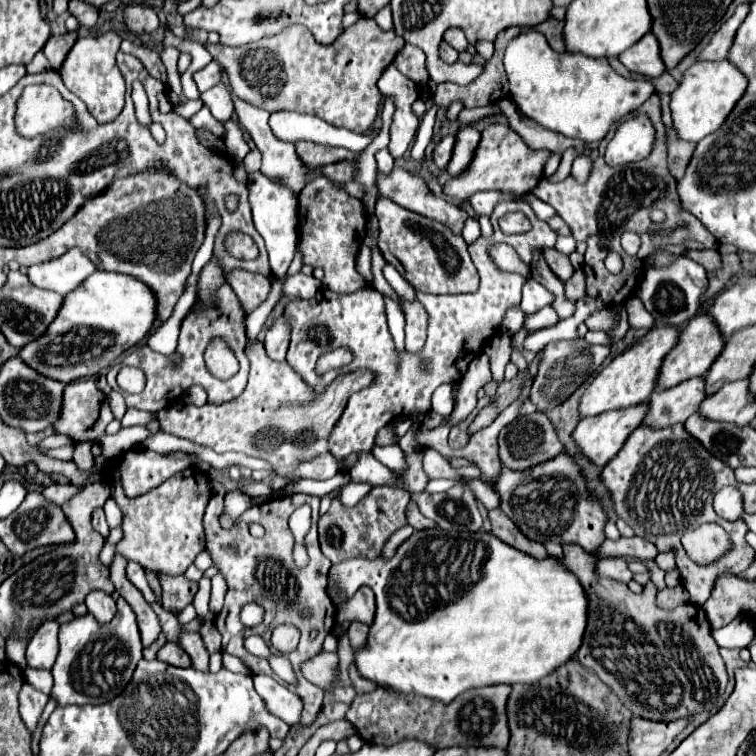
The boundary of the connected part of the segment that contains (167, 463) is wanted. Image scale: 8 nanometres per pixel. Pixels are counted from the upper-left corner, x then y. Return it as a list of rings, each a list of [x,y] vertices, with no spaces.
[[[128,451],[122,463],[122,485],[128,497],[138,497],[162,485],[174,473],[192,465],[196,457],[168,457],[154,451]]]

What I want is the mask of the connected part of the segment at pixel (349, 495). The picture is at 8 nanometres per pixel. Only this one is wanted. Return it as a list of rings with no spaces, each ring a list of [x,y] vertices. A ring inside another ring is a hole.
[[[349,483],[343,488],[340,494],[340,501],[343,505],[352,507],[356,505],[370,489],[371,486],[367,483]]]

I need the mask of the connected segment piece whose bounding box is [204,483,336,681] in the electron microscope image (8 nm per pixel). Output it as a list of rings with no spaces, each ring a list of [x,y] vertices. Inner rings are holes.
[[[212,483],[214,487],[214,497],[210,499],[208,507],[206,507],[206,515],[204,515],[204,531],[206,531],[206,549],[210,551],[214,565],[220,569],[220,573],[224,575],[226,583],[228,583],[228,595],[226,595],[226,603],[224,603],[224,611],[222,611],[222,619],[218,619],[220,623],[216,623],[216,627],[222,633],[222,649],[230,655],[236,655],[246,669],[252,675],[270,675],[272,679],[280,681],[276,677],[276,673],[272,671],[272,667],[268,665],[268,659],[264,657],[254,657],[244,649],[244,637],[258,633],[264,637],[264,641],[270,647],[272,655],[280,655],[280,651],[276,651],[270,645],[270,635],[274,631],[276,625],[280,623],[290,623],[294,627],[298,627],[300,631],[300,643],[292,653],[286,653],[286,657],[292,661],[296,673],[300,673],[300,665],[312,657],[316,657],[322,651],[322,641],[324,637],[332,631],[334,627],[334,617],[336,617],[336,607],[330,601],[328,593],[326,593],[326,575],[330,569],[330,561],[324,557],[324,553],[320,551],[320,543],[318,543],[318,531],[316,531],[316,523],[318,523],[318,507],[320,507],[320,497],[314,495],[304,495],[298,493],[290,499],[272,499],[266,503],[260,503],[256,507],[252,507],[250,511],[246,511],[236,525],[230,531],[224,531],[218,525],[218,515],[222,513],[224,507],[224,489],[218,483]],[[300,505],[310,505],[312,509],[312,529],[306,535],[306,549],[310,553],[310,565],[304,569],[298,569],[294,565],[292,559],[292,547],[294,547],[294,535],[288,527],[288,519],[290,515],[300,507]],[[250,521],[260,521],[260,525],[266,529],[266,537],[256,539],[250,535],[248,525]],[[246,603],[258,603],[266,609],[266,617],[262,621],[262,625],[258,627],[244,627],[240,623],[240,611]],[[302,609],[310,609],[310,617],[302,617]],[[310,629],[318,629],[318,639],[310,641],[308,633]]]

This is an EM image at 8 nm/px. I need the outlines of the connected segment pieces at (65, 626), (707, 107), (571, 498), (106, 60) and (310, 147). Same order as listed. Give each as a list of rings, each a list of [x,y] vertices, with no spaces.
[[[121,596],[116,605],[116,617],[110,623],[100,625],[90,613],[86,613],[60,625],[60,651],[52,667],[52,697],[60,705],[102,705],[118,697],[132,681],[132,673],[142,659],[140,631],[132,607],[128,607]]]
[[[698,61],[680,81],[680,87],[672,93],[672,119],[674,127],[684,141],[700,141],[704,135],[718,131],[732,107],[740,101],[748,87],[744,73],[730,61]]]
[[[568,453],[540,463],[524,471],[502,467],[496,479],[496,493],[500,495],[500,509],[518,525],[518,529],[538,543],[576,543],[592,553],[606,539],[604,525],[608,521],[600,501],[588,489],[582,467]]]
[[[114,31],[102,33],[98,37],[80,37],[68,51],[62,67],[58,69],[64,85],[80,97],[88,111],[98,123],[108,123],[116,119],[124,107],[124,77],[116,67],[116,53],[120,49],[120,37]]]
[[[300,141],[295,144],[298,155],[302,155],[302,161],[312,165],[328,165],[334,161],[342,161],[342,159],[356,159],[358,153],[352,153],[348,149],[340,149],[340,147],[324,147],[324,145],[313,142]]]

